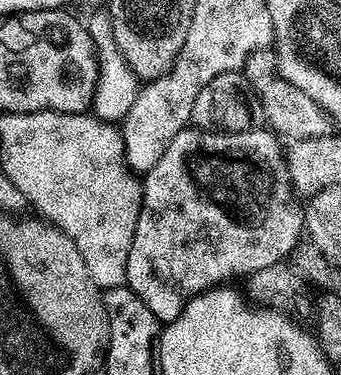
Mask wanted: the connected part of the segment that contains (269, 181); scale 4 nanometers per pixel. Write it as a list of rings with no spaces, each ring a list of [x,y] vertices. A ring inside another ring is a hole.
[[[187,127],[183,131],[179,131],[179,135],[175,135],[175,139],[171,139],[167,151],[163,151],[163,155],[159,155],[159,163],[155,163],[155,167],[151,167],[149,172],[144,174],[141,187],[141,210],[139,219],[135,223],[131,251],[127,255],[125,285],[131,291],[135,291],[135,295],[139,295],[139,299],[143,299],[143,303],[147,303],[151,315],[155,315],[158,321],[162,323],[174,321],[192,297],[198,297],[200,293],[205,293],[209,289],[224,286],[226,283],[232,282],[229,281],[232,277],[245,279],[251,273],[263,271],[263,267],[282,264],[296,249],[303,237],[303,209],[300,204],[297,206],[298,198],[289,182],[287,157],[284,152],[281,154],[280,144],[282,145],[282,142],[265,127],[248,129],[242,133],[222,133]]]

